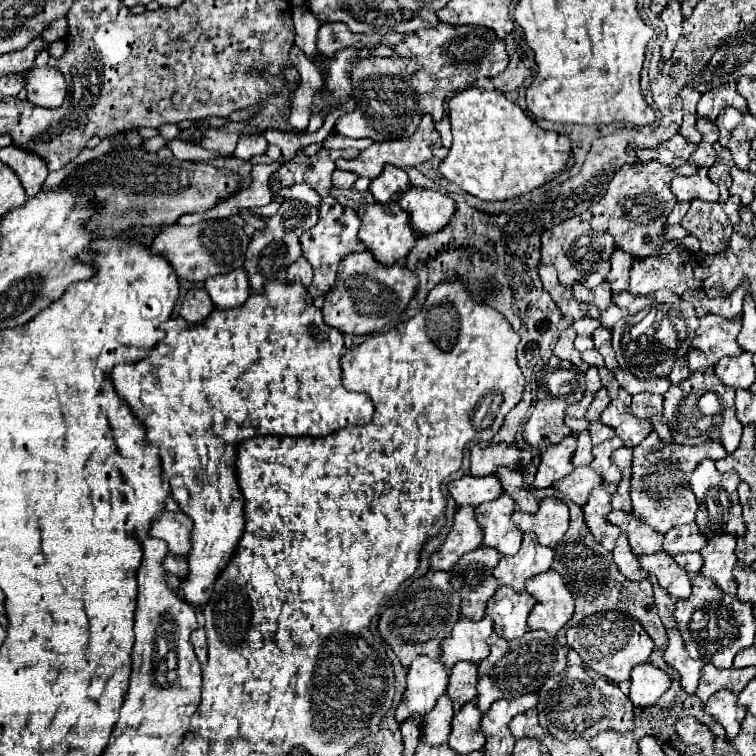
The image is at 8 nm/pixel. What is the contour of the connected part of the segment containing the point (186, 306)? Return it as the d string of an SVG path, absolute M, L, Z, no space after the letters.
M189 289L181 303L181 317L187 323L199 323L213 311L213 303L205 289Z

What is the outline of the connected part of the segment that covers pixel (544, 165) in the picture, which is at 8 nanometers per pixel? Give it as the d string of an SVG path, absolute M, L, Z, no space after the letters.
M467 87L449 101L453 145L441 161L439 173L481 201L507 201L525 195L571 165L571 141L555 131L545 131L501 91Z

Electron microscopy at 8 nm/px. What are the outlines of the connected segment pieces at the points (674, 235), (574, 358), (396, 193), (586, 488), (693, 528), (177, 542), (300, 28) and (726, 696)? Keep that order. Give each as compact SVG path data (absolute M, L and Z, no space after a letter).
M679 223L677 225L667 225L665 227L665 231L663 231L663 237L665 239L677 239L677 241L681 241L681 239L685 239L689 235L689 231L687 229L683 229Z
M569 327L565 329L561 335L559 335L559 341L555 343L553 347L553 353L559 357L559 359L567 359L571 361L573 365L581 365L581 357L579 357L579 351L573 347L573 341L575 341L575 331Z
M385 165L383 173L377 179L373 179L371 187L369 187L369 191L373 193L377 203L393 203L407 189L409 189L407 173L399 167L393 167L393 165Z
M589 465L577 467L571 475L567 475L565 479L561 479L557 483L553 483L553 487L559 493L563 493L565 497L569 497L573 503L577 503L581 507L589 499L589 493L595 485L601 485L601 477Z
M697 523L671 529L663 539L663 549L671 555L685 551L701 551L707 545L707 537L697 529Z
M161 513L149 529L149 535L155 539L165 539L169 553L173 555L187 555L189 553L189 533L193 521L185 513Z
M295 7L293 9L293 23L295 23L295 45L313 59L317 55L317 31L321 23L313 17L313 13L307 7Z
M721 689L713 693L713 697L709 697L705 705L705 711L711 713L725 727L729 741L737 737L741 721L745 717L745 709L737 705L737 695L733 693L733 689Z

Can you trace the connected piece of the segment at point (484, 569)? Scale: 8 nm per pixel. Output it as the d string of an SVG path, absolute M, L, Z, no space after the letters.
M479 547L465 553L451 569L453 587L461 595L461 615L479 621L485 617L487 601L499 589L493 577L493 567L501 555L493 547Z

